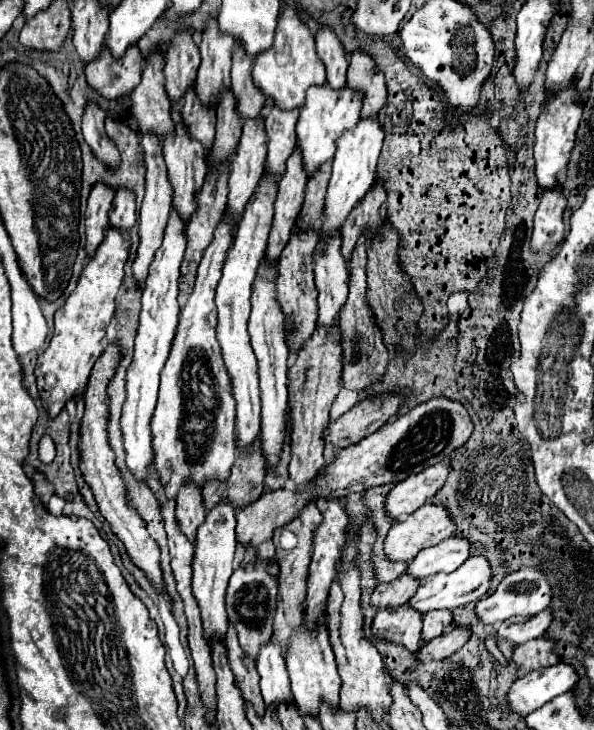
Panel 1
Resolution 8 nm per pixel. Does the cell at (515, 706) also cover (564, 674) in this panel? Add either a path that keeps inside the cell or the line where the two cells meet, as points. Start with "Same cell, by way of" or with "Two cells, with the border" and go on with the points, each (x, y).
Same cell, by way of (516, 700), (542, 682), (552, 680)

